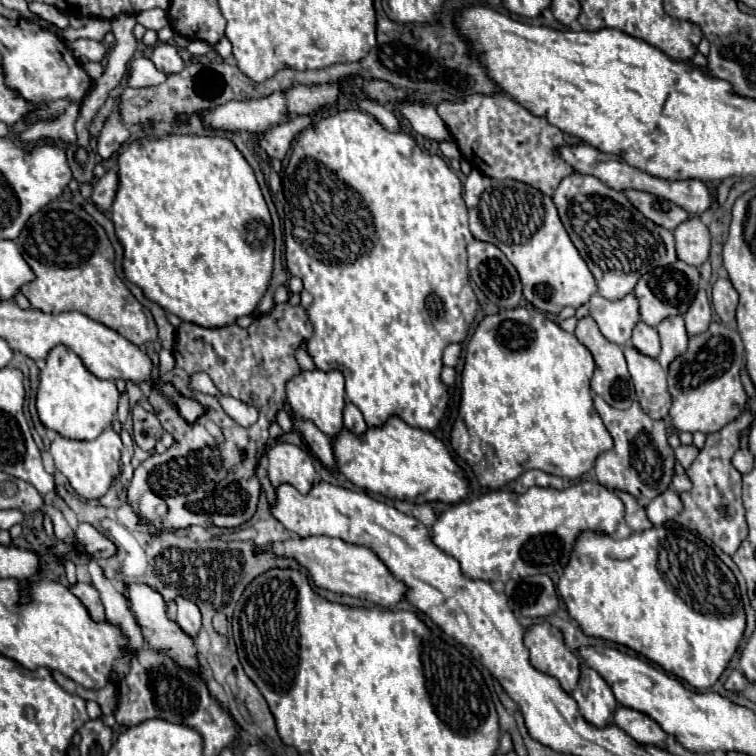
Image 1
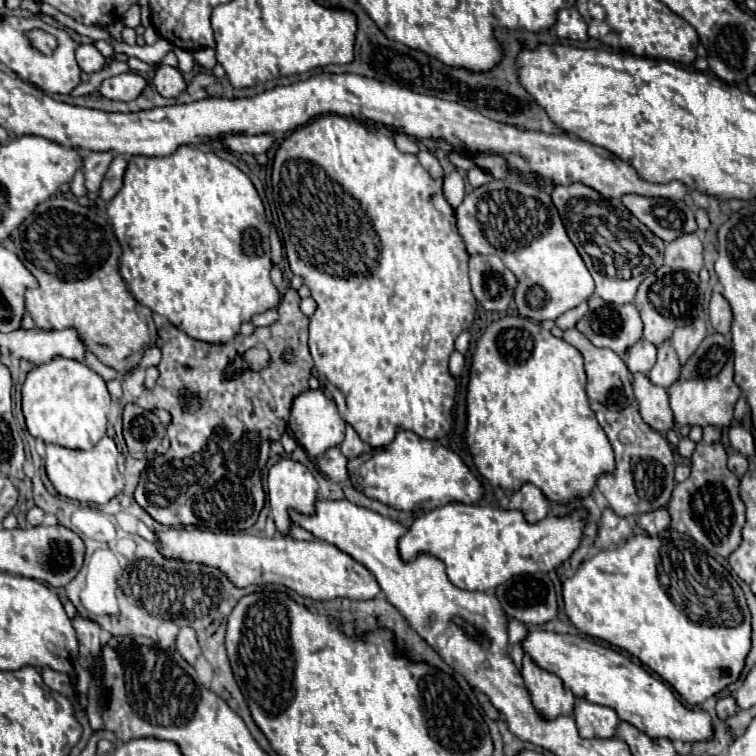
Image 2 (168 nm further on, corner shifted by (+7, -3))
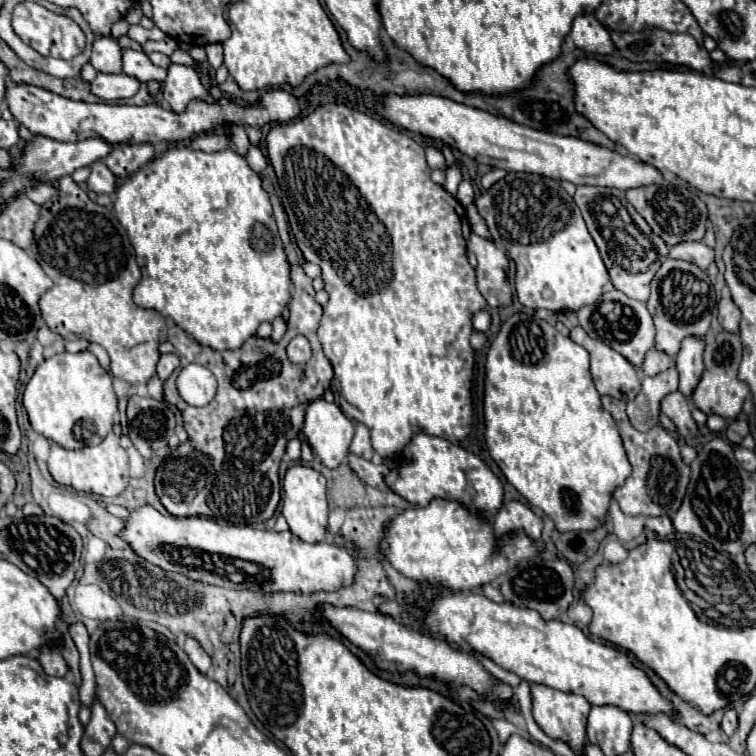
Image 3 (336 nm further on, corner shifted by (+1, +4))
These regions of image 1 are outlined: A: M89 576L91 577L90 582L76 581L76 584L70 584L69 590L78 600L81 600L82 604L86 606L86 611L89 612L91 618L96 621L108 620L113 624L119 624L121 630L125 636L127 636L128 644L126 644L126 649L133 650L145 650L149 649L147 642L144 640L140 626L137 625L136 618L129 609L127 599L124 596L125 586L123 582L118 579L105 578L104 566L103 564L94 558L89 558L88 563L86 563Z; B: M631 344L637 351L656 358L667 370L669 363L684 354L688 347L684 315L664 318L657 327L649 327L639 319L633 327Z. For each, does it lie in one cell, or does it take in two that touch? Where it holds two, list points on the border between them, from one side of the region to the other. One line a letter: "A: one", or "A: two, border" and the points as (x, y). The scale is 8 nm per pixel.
A: two, border (90, 581), (99, 594), (106, 619)
B: two, border (656, 327), (660, 346), (656, 358)

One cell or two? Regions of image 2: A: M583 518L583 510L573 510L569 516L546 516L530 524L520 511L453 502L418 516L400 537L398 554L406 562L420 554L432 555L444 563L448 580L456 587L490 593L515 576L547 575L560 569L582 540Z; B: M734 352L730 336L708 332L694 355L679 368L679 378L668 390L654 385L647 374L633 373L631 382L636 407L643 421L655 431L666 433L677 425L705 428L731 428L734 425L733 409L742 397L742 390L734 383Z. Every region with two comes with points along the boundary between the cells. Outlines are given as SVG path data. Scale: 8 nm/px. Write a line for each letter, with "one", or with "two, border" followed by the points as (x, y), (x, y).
A: one
B: two, border (668, 390), (669, 406), (676, 426)

